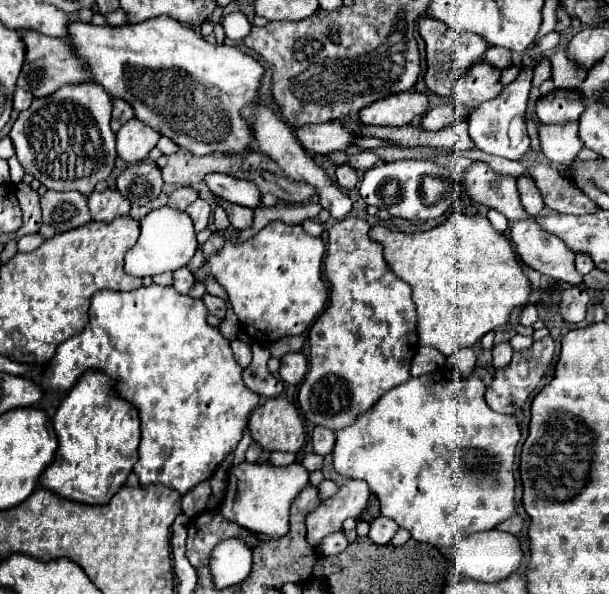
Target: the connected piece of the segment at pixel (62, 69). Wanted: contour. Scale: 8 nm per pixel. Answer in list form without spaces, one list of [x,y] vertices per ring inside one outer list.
[[[25,31],[23,41],[27,45],[27,59],[21,69],[17,87],[31,91],[35,97],[47,97],[53,91],[57,91],[57,87],[61,87],[61,85],[93,81],[93,75],[89,75],[89,71],[85,71],[85,67],[81,67],[81,59],[77,59],[77,55],[73,55],[73,47],[67,39],[47,37],[47,35],[41,35],[39,31]]]

